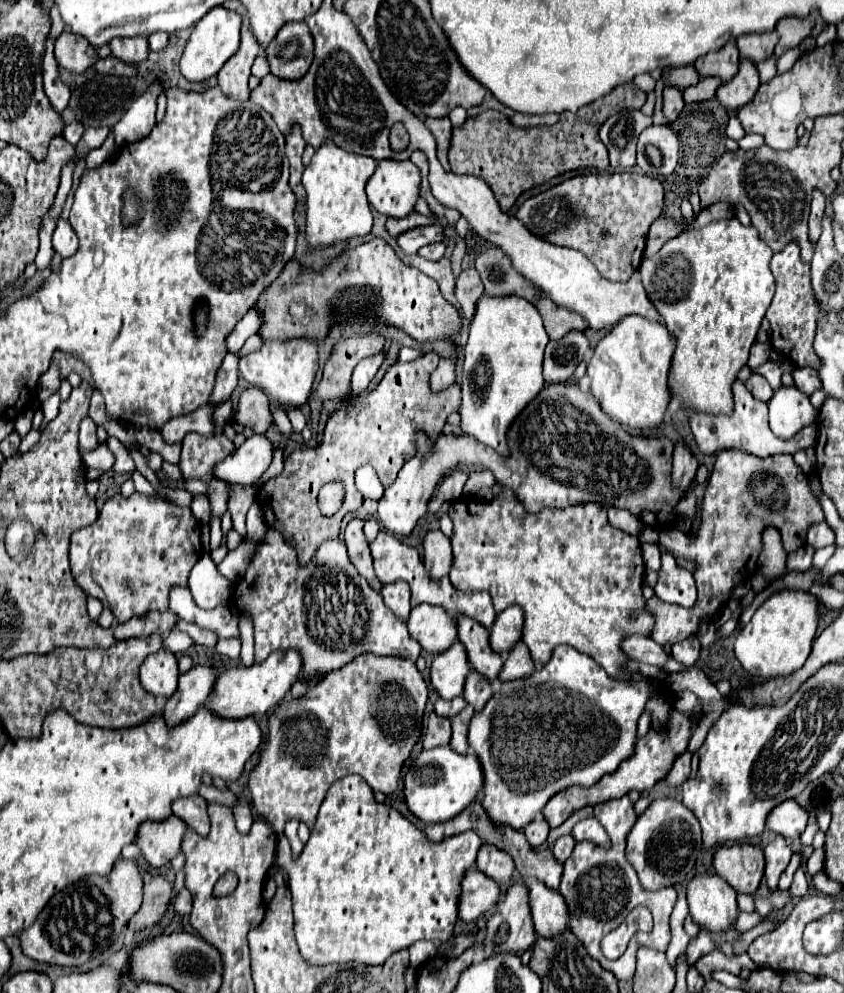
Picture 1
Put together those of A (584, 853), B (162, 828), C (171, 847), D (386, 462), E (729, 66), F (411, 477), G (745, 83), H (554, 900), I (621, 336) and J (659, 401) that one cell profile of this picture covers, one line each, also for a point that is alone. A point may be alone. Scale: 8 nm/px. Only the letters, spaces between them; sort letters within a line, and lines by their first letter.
A
B C
D
E
F
G
H
I J

